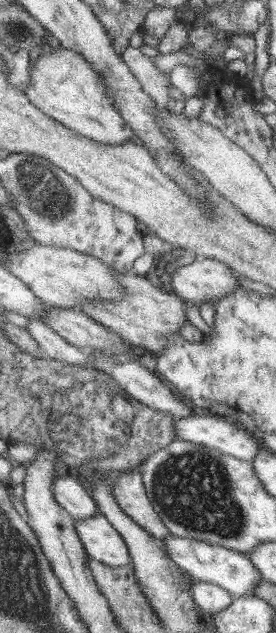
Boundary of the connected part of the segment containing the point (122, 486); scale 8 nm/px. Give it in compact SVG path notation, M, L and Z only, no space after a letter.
M123 472L112 487L112 492L116 494L120 508L150 534L166 540L172 533L148 496L147 486L140 472Z

